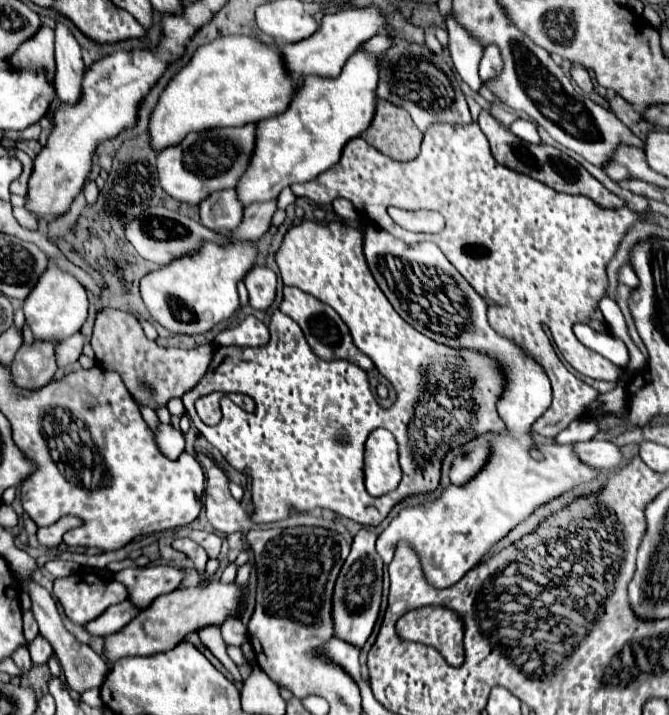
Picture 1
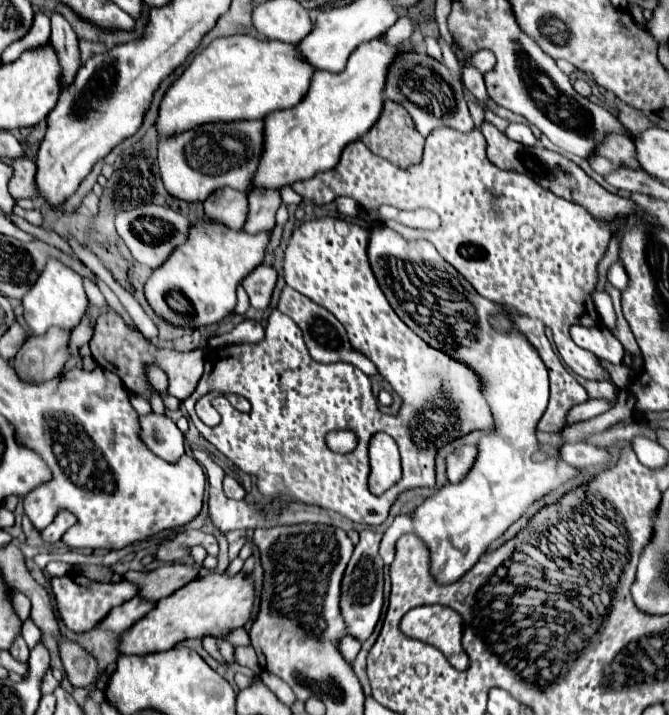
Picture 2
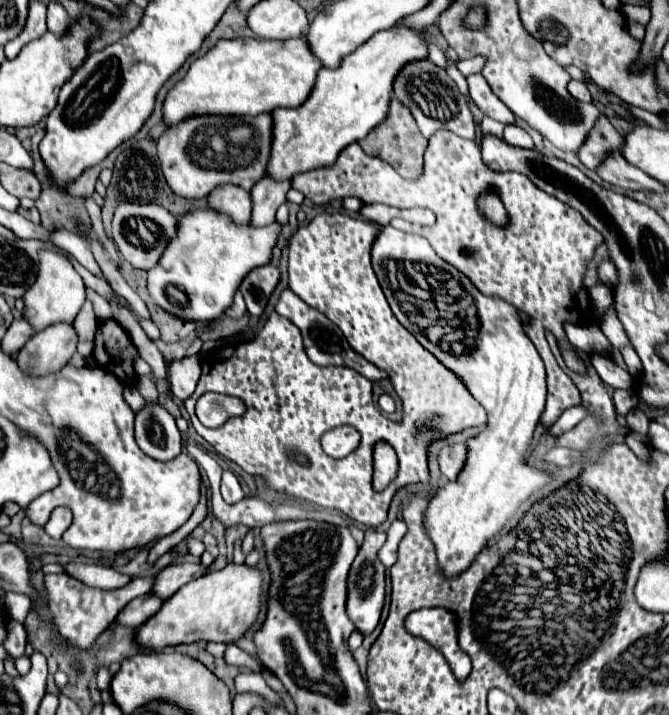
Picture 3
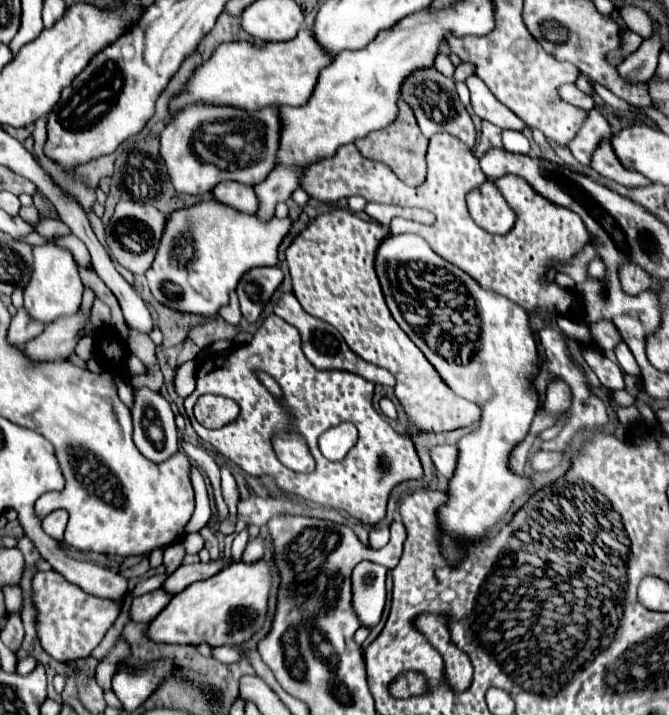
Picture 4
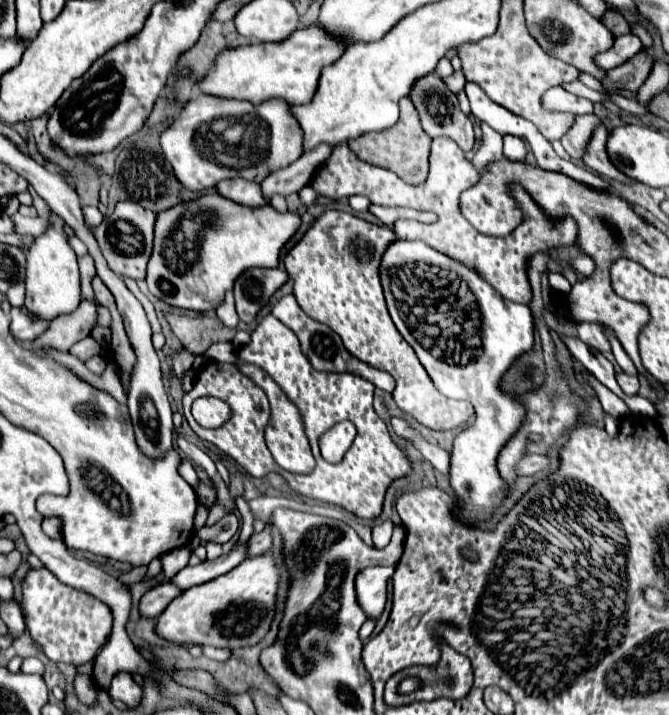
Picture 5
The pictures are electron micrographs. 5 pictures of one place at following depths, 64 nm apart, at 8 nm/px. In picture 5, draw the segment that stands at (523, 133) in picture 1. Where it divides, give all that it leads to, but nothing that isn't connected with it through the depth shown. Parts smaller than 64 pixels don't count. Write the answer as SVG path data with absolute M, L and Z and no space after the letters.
M504 136L504 156L510 160L524 160L526 158L526 144L516 136Z

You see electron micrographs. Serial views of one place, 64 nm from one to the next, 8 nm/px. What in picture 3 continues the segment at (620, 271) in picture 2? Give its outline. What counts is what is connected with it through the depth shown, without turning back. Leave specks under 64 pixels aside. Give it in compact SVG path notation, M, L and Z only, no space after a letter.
M605 261L599 265L598 276L602 283L606 283L608 285L611 283L613 285L611 287L614 287L617 283L617 270L610 261Z

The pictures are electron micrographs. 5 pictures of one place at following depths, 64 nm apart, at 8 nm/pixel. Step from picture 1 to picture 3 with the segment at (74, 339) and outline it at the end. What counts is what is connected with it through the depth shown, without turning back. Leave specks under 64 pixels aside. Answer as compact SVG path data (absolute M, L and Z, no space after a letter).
M86 300L86 304L82 306L82 310L78 312L76 320L74 320L74 330L76 330L76 336L80 342L90 342L94 340L94 332L96 332L96 326L98 326L98 320L94 316L94 310L92 310L92 302Z

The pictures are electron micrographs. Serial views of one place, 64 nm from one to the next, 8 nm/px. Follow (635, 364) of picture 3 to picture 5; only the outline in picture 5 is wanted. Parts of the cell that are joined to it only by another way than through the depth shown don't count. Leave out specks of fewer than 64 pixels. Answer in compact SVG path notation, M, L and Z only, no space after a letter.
M606 330L606 336L608 336L608 339L610 341L611 350L614 355L614 358L618 363L618 365L621 367L621 369L625 373L628 373L631 375L637 375L638 371L635 365L633 364L632 360L629 358L629 356L623 349L618 339L609 330Z

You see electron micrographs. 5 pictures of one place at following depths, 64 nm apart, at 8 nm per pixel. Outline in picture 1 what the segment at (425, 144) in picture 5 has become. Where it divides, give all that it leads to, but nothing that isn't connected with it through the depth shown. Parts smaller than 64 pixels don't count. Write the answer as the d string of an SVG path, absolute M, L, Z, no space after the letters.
M386 100L376 102L376 114L362 138L394 160L412 160L420 152L422 132L416 128L408 112Z

